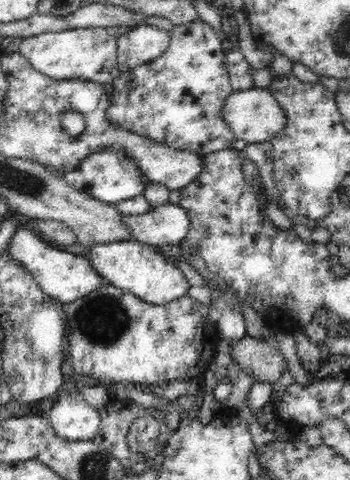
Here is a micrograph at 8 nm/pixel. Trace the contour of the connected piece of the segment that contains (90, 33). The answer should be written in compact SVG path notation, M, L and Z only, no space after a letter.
M88 27L34 35L21 41L19 52L36 71L58 81L77 79L105 84L112 83L121 73L117 62L117 40L108 35L106 28Z

